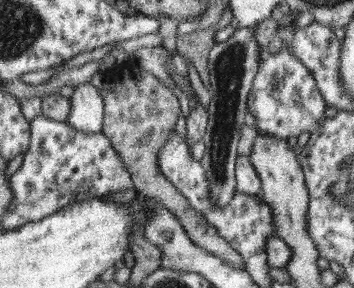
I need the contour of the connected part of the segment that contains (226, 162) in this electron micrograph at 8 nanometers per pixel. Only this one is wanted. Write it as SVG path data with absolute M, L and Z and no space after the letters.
M239 27L233 35L224 42L217 42L217 44L211 49L208 61L208 74L211 84L210 88L210 104L208 109L208 123L206 125L206 131L203 135L203 143L205 143L205 153L203 159L201 159L201 165L205 169L207 176L207 183L209 183L209 190L211 190L211 202L217 206L225 206L225 204L231 202L233 196L238 191L237 185L237 173L235 173L235 165L237 164L237 142L241 136L241 127L245 123L245 113L248 111L246 102L250 97L250 89L256 73L258 72L260 57L260 48L256 45L253 34L255 34L255 28L253 27Z

